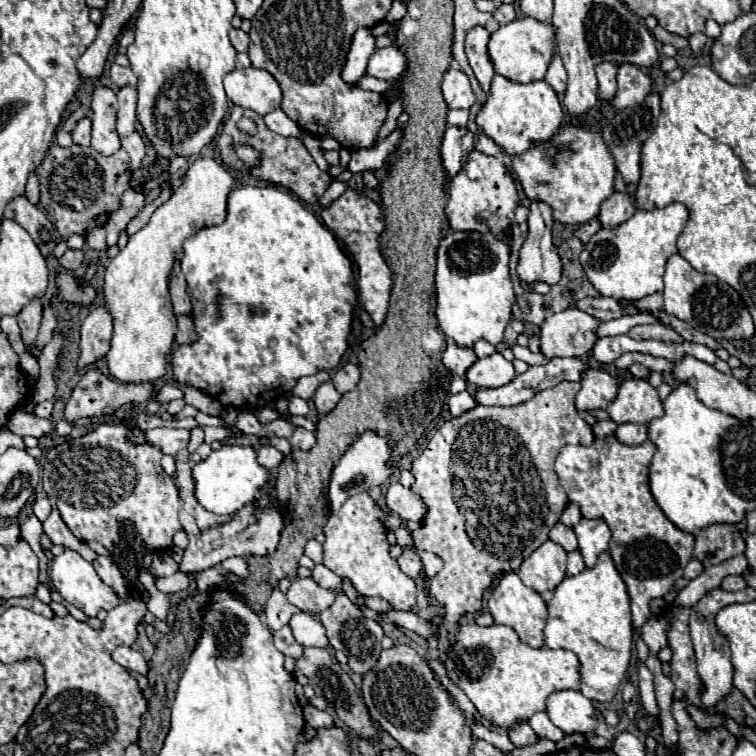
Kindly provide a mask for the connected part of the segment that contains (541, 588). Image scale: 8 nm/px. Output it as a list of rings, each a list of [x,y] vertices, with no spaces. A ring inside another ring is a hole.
[[[546,541],[524,559],[516,573],[526,587],[538,593],[552,591],[566,577],[566,551],[558,543]]]

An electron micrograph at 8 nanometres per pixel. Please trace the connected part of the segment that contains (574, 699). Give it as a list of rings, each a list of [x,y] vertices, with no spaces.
[[[556,691],[546,701],[546,713],[550,721],[570,733],[592,733],[596,729],[596,709],[590,699],[580,691]]]

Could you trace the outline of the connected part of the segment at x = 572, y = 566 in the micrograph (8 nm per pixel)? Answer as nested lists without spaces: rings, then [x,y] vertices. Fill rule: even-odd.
[[[572,551],[568,553],[568,575],[578,575],[580,571],[584,571],[586,565],[582,561],[582,555],[580,551]]]

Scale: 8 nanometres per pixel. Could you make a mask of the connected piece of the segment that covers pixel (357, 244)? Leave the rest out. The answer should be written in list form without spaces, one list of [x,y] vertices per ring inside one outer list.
[[[346,189],[330,207],[326,207],[322,211],[322,221],[336,235],[336,239],[346,247],[346,251],[352,255],[352,259],[358,267],[358,281],[356,281],[358,299],[360,299],[362,307],[368,311],[368,315],[372,317],[374,327],[378,329],[384,323],[384,317],[388,311],[390,289],[392,289],[392,275],[390,275],[386,261],[380,255],[380,247],[378,247],[378,237],[384,229],[380,207],[370,197],[362,197],[356,191]]]

